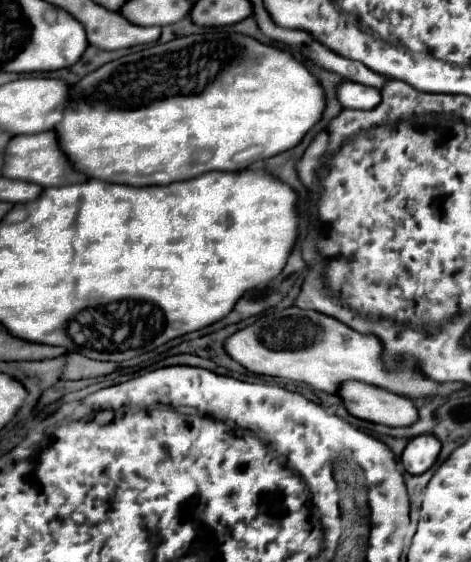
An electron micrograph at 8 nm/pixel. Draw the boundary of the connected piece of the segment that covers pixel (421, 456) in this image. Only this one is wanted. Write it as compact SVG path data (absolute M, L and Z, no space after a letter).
M421 434L409 440L401 454L401 464L409 474L423 474L433 466L441 452L441 442L433 434Z

